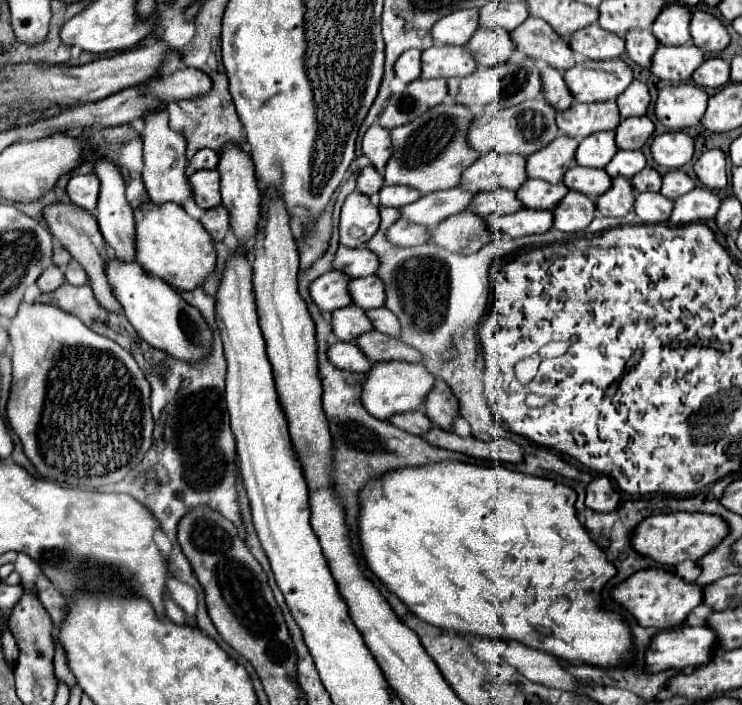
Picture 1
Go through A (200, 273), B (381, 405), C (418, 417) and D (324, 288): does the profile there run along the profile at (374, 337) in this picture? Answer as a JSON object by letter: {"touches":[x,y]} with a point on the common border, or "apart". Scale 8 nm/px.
{"A":"apart","B":{"touches":[398,361]},"C":"apart","D":"apart"}

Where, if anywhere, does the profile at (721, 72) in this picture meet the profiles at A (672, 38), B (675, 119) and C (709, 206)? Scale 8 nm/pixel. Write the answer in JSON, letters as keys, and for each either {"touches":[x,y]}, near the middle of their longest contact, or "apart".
{"A":"apart","B":{"touches":[700,85]},"C":"apart"}

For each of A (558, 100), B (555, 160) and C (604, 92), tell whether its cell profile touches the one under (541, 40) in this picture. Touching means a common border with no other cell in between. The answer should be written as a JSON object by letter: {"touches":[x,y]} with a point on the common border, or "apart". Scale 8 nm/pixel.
{"A":{"touches":[556,68]},"B":"apart","C":{"touches":[571,66]}}

